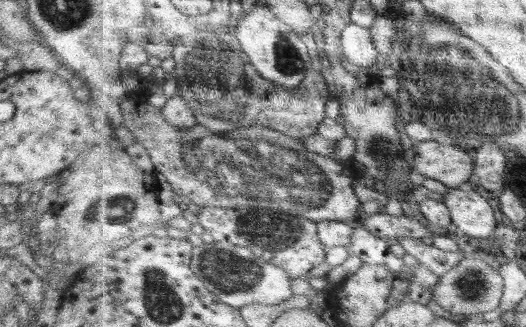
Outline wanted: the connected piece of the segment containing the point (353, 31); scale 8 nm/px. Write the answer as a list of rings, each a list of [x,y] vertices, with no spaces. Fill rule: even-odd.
[[[352,22],[343,32],[342,41],[344,54],[348,61],[357,66],[376,65],[380,52],[379,47],[376,47],[376,40],[371,29]]]

